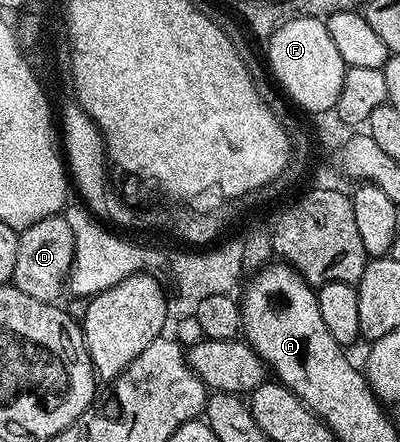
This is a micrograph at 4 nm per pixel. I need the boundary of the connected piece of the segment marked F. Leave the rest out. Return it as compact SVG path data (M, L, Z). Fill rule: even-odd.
M300 17L283 23L267 39L269 45L269 65L277 76L279 84L285 88L285 93L301 109L306 109L306 114L337 108L339 93L343 91L346 63L343 55L339 55L335 47L335 39L331 39L328 24L319 17Z

